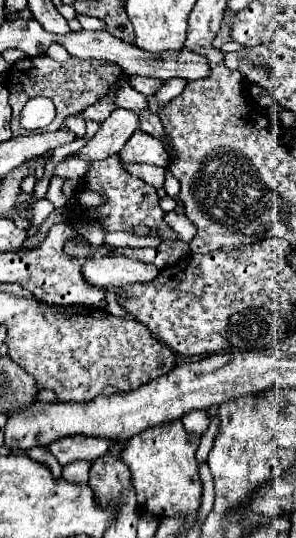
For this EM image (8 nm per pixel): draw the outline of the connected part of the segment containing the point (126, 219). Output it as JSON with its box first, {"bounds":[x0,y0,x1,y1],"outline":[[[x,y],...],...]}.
{"bounds":[79,154,179,240],"outline":[[[115,154],[111,158],[105,158],[103,162],[91,162],[91,170],[87,170],[87,178],[81,180],[79,192],[81,190],[93,190],[93,192],[97,192],[105,198],[105,202],[95,208],[95,212],[99,214],[97,222],[103,226],[105,232],[123,230],[127,234],[133,234],[135,226],[145,224],[149,228],[149,236],[159,236],[161,240],[179,240],[175,230],[169,228],[163,220],[165,212],[159,206],[159,196],[157,196],[155,188],[145,184],[143,180],[131,176],[125,170],[119,154]]]}

